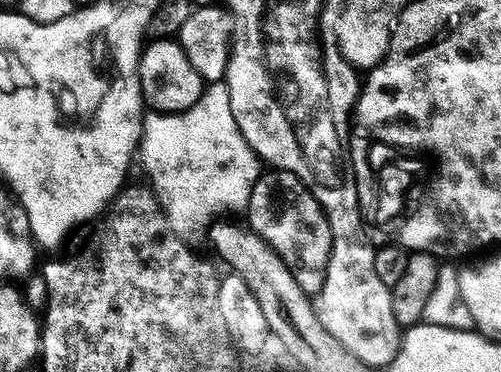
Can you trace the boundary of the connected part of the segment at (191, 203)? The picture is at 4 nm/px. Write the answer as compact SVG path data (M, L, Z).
M223 80L208 83L199 100L186 111L149 112L144 119L138 157L150 175L151 190L155 192L164 216L170 221L170 227L190 245L196 245L203 236L205 238L213 223L227 216L224 214L241 212L262 174L261 160L236 125L230 108L228 83Z

